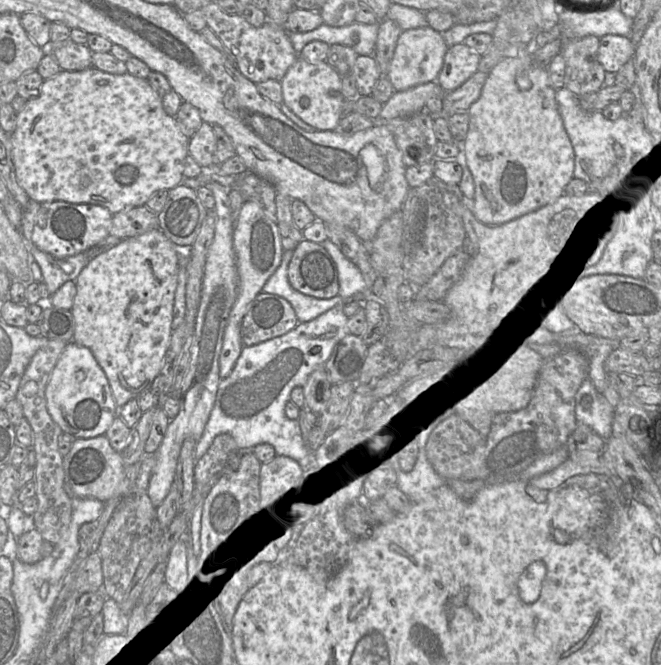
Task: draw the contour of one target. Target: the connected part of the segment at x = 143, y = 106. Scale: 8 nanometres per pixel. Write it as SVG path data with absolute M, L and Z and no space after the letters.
M93 66L77 71L61 70L56 75L45 79L38 93L27 99L24 108L18 112L16 129L10 135L16 178L30 199L40 203L62 200L71 203L97 204L107 208L112 214L128 208L143 206L158 190L169 190L183 183L184 161L189 154L190 140L190 137L181 129L175 116L165 112L162 96L157 93L147 79L136 77L128 72L113 74Z

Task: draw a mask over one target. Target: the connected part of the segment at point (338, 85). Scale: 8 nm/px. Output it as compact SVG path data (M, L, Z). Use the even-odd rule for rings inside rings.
M298 57L280 81L283 103L300 119L317 130L335 130L343 116L342 76L326 61Z

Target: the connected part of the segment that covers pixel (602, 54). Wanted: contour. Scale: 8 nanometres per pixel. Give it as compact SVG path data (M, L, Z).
M607 34L599 39L597 60L606 72L617 73L634 56L635 44L630 37Z

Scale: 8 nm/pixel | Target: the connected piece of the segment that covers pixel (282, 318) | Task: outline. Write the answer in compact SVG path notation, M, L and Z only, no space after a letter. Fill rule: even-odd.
M260 292L248 305L242 319L241 338L245 346L281 336L299 323L291 304L281 296Z

